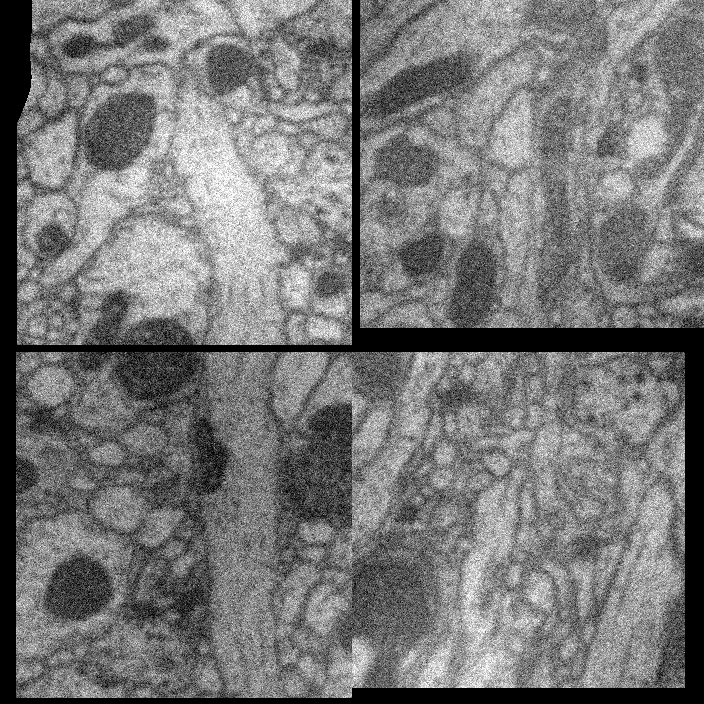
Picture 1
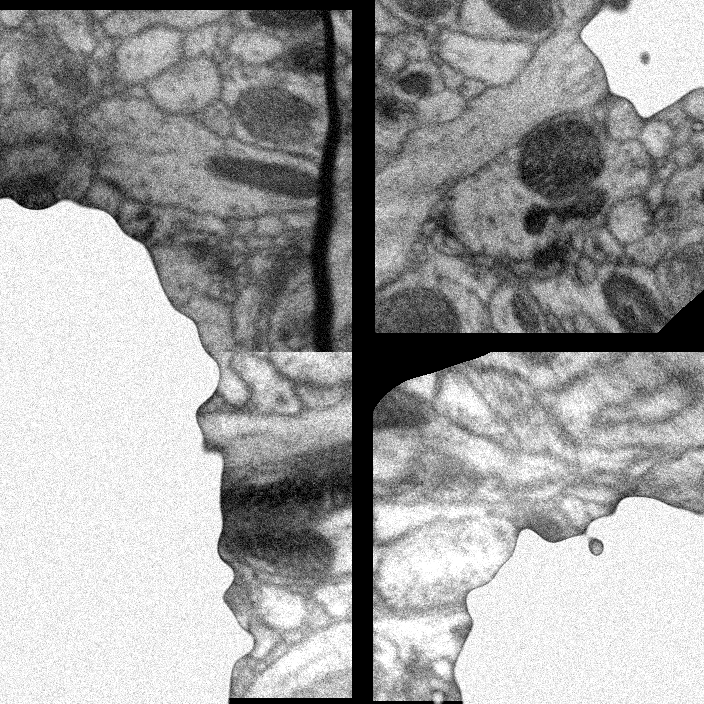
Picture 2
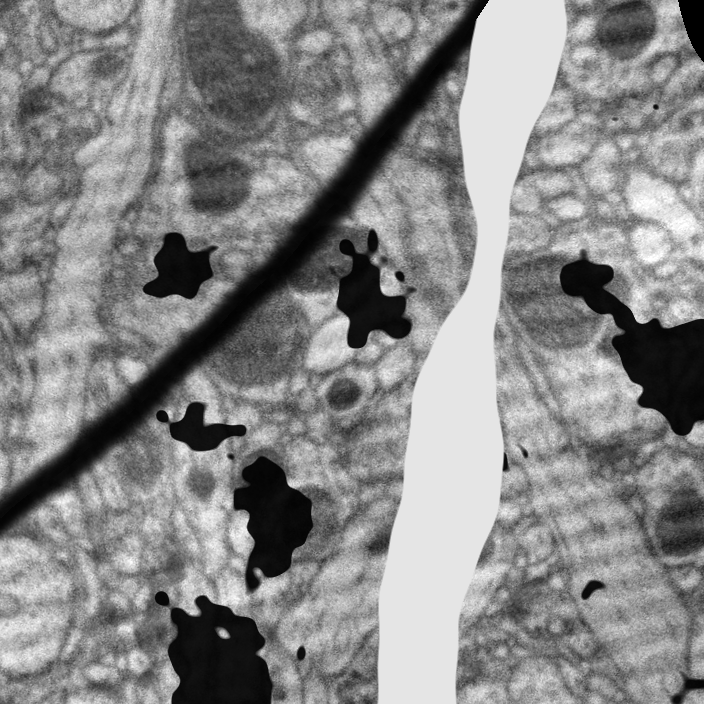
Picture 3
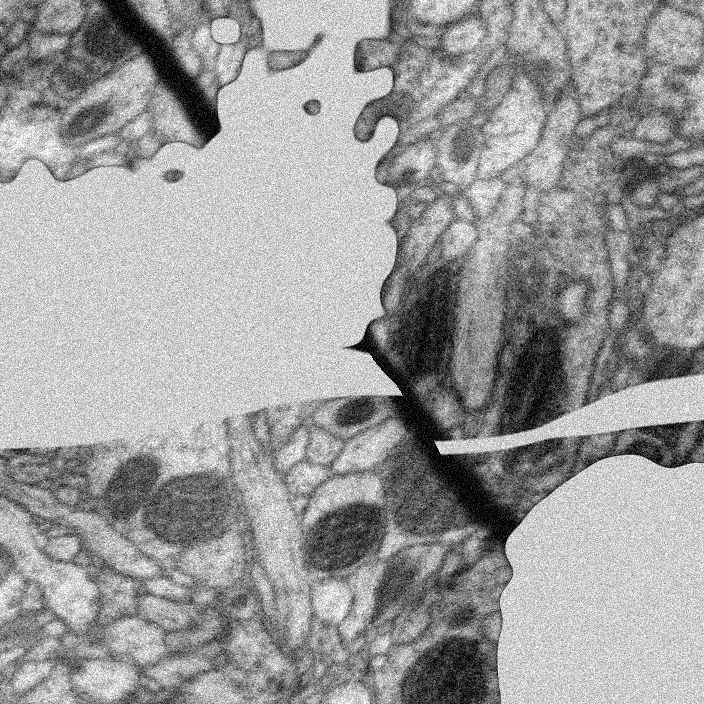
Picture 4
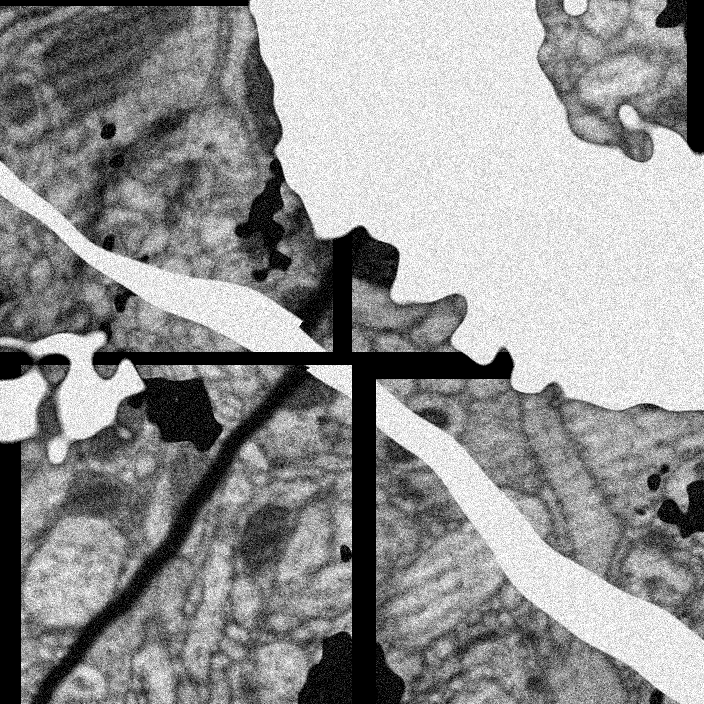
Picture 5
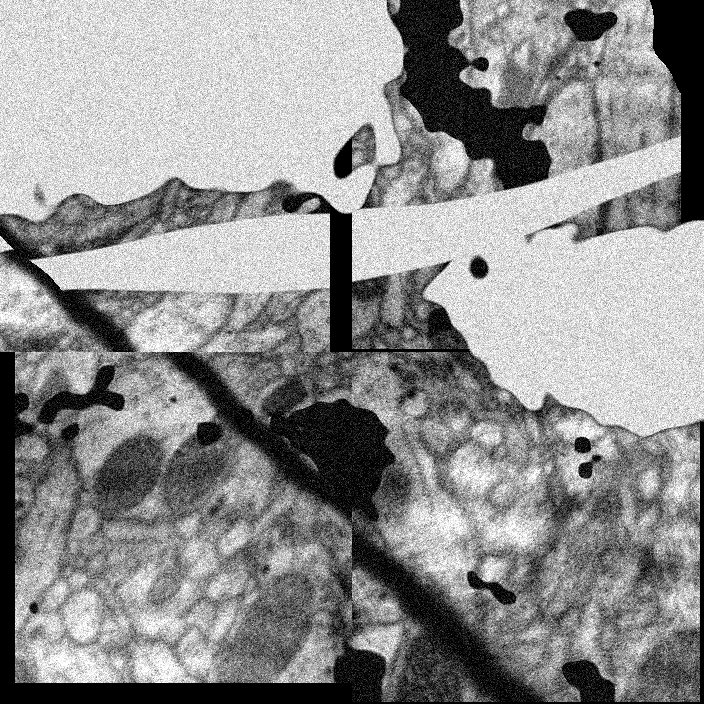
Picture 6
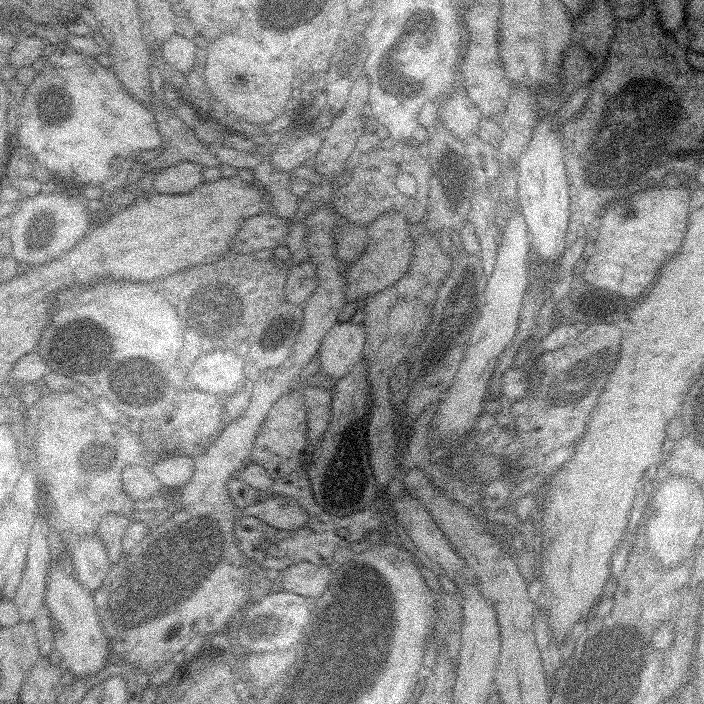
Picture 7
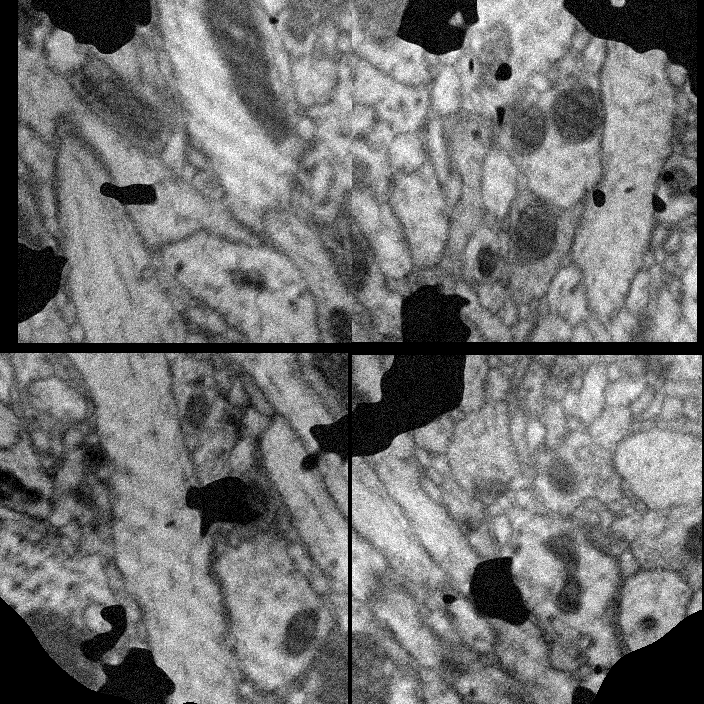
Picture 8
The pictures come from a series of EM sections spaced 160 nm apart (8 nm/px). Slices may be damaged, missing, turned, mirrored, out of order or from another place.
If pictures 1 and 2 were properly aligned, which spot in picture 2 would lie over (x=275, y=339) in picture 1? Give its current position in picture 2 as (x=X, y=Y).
(x=488, y=95)

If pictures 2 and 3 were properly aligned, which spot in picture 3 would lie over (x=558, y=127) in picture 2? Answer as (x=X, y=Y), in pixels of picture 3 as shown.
(x=518, y=289)

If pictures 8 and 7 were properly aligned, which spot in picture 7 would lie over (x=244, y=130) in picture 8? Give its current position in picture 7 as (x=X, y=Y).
(x=400, y=587)

